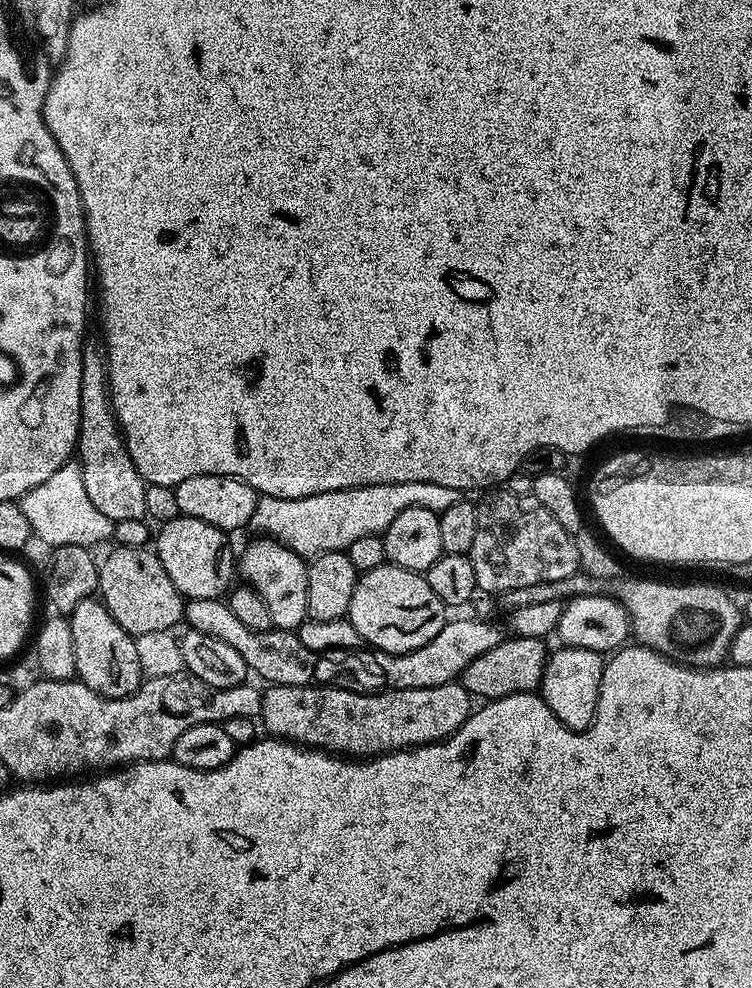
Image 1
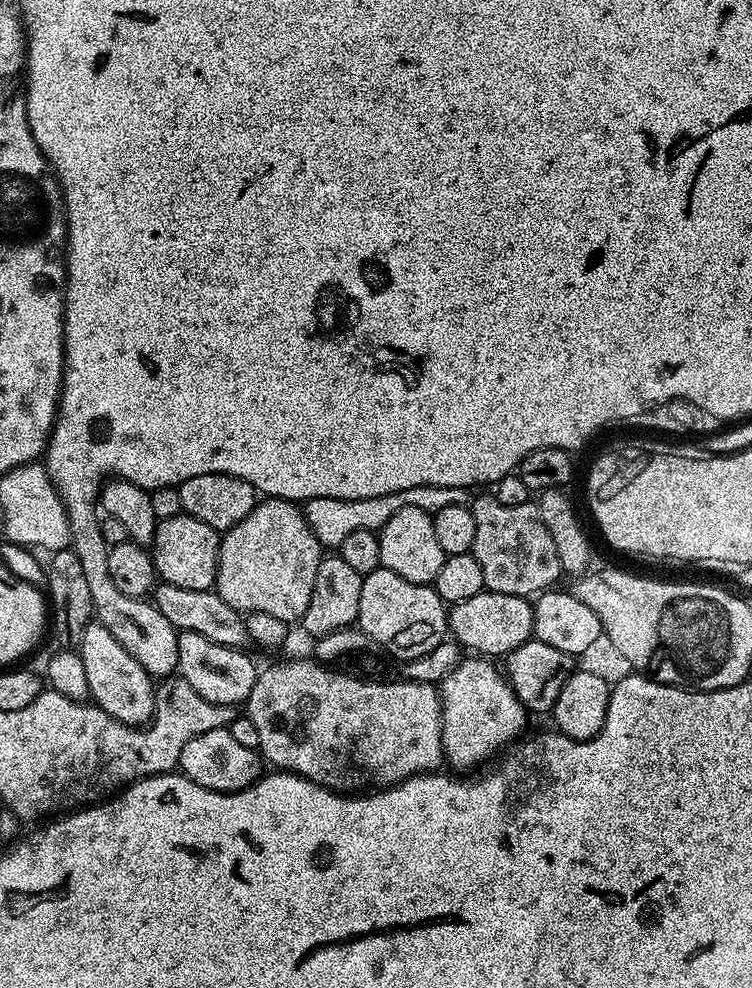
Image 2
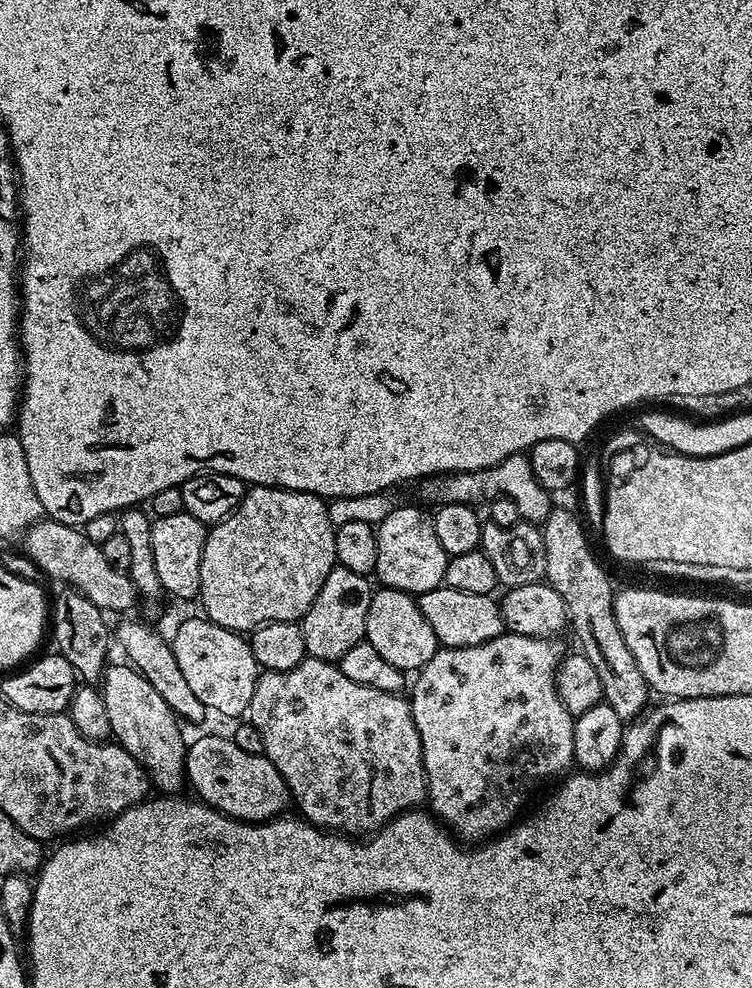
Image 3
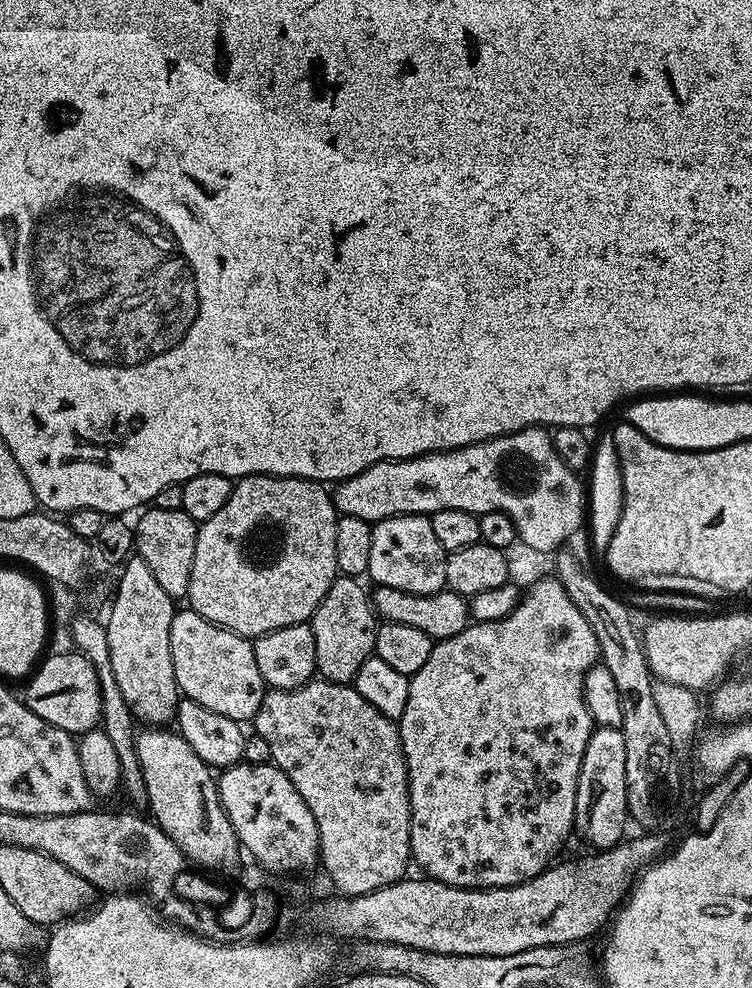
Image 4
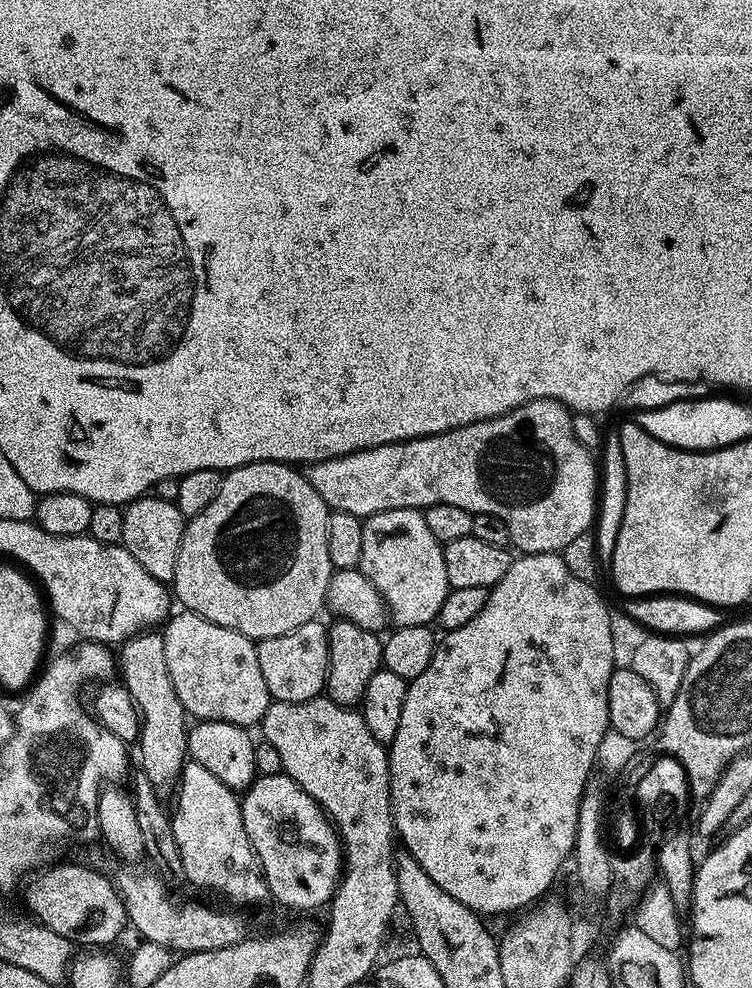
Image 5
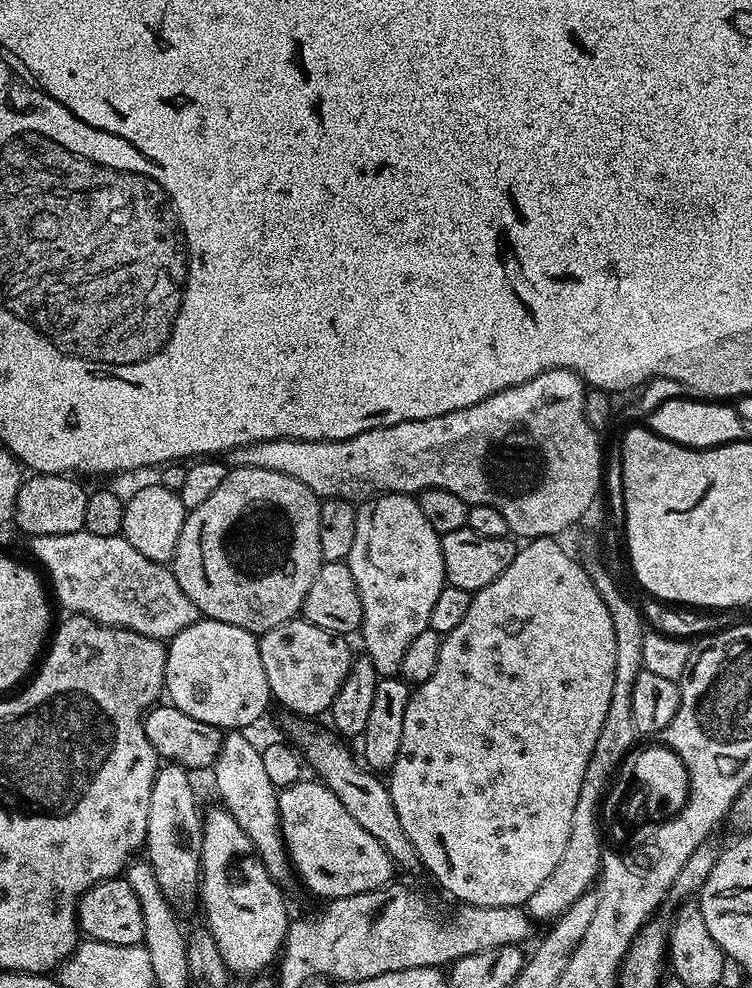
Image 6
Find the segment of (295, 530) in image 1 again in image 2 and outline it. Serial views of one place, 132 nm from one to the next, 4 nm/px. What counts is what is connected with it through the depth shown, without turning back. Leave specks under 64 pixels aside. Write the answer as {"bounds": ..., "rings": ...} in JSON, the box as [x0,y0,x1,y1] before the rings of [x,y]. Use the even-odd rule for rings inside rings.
{"bounds":[303,486,470,549],"rings":[[[422,486],[402,490],[394,494],[386,494],[382,498],[362,498],[361,500],[343,500],[342,498],[314,498],[303,505],[304,517],[308,520],[310,530],[318,538],[318,542],[325,549],[339,549],[340,544],[354,530],[370,530],[376,532],[398,510],[406,506],[418,506],[422,510],[433,513],[442,510],[442,506],[454,506],[455,504],[468,504],[470,500],[469,489],[451,488],[450,486]]]}

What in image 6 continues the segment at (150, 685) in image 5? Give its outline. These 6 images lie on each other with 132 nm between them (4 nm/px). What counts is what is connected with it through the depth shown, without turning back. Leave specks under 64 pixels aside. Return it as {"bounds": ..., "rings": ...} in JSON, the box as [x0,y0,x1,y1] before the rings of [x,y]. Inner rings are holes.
{"bounds":[143,762,202,910],"rings":[[[164,762],[157,767],[154,786],[150,790],[150,810],[146,814],[146,838],[143,851],[146,853],[148,865],[154,870],[154,878],[158,878],[158,886],[162,886],[162,894],[177,910],[188,908],[197,903],[200,895],[200,859],[202,858],[202,808],[196,805],[196,792],[192,789],[189,769],[181,764]]]}

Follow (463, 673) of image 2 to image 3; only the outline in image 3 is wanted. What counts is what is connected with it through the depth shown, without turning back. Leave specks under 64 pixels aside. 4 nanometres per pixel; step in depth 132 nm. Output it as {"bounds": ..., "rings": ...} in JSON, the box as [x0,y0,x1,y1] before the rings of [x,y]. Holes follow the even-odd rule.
{"bounds":[410,631,574,842],"rings":[[[505,631],[503,636],[494,638],[490,642],[482,642],[478,646],[441,647],[434,654],[434,658],[430,658],[430,662],[426,662],[426,666],[415,673],[416,685],[412,688],[410,703],[414,726],[418,730],[418,738],[422,742],[422,762],[428,779],[427,803],[432,804],[432,808],[430,807],[431,815],[447,825],[461,841],[484,842],[505,831],[517,819],[516,791],[519,790],[520,784],[532,784],[535,780],[548,780],[551,776],[561,775],[560,777],[563,777],[573,767],[574,726],[572,721],[574,717],[566,710],[566,706],[556,689],[556,672],[560,669],[560,661],[566,655],[566,648],[563,648],[559,644],[560,642],[559,639],[547,636],[523,636]]]}

